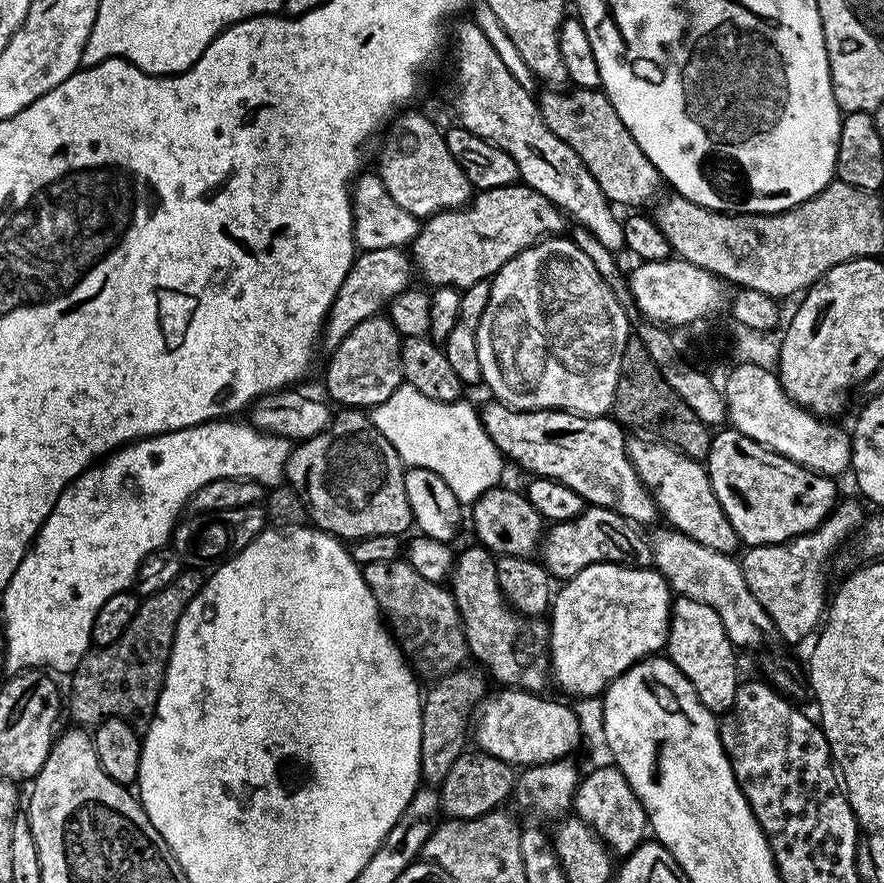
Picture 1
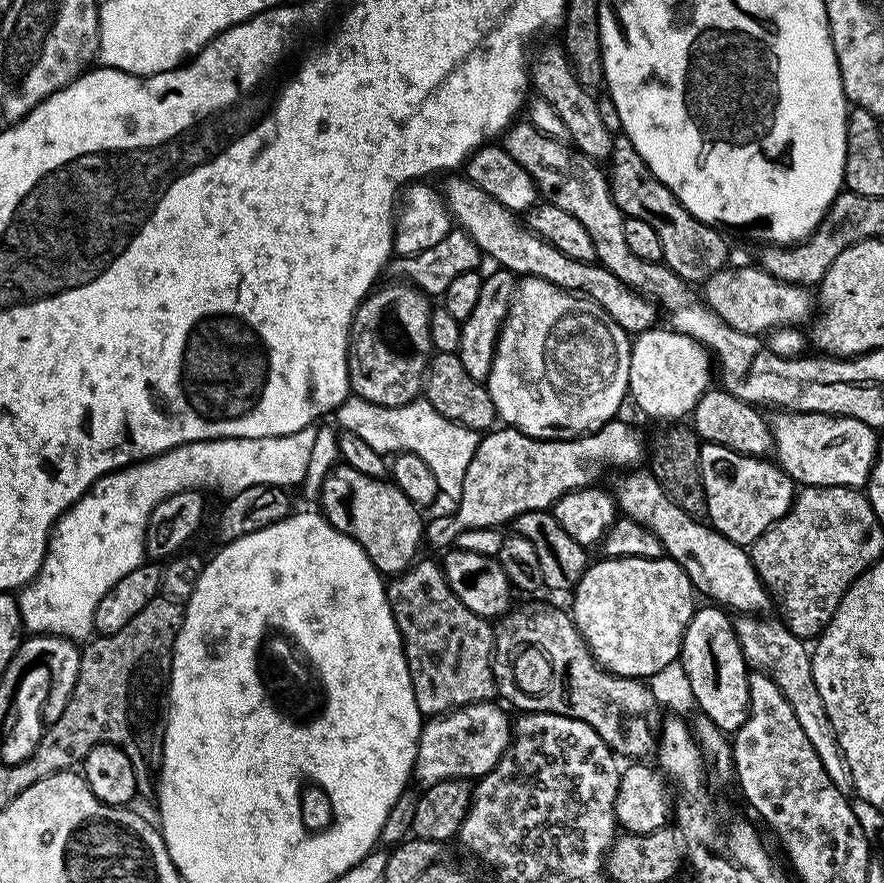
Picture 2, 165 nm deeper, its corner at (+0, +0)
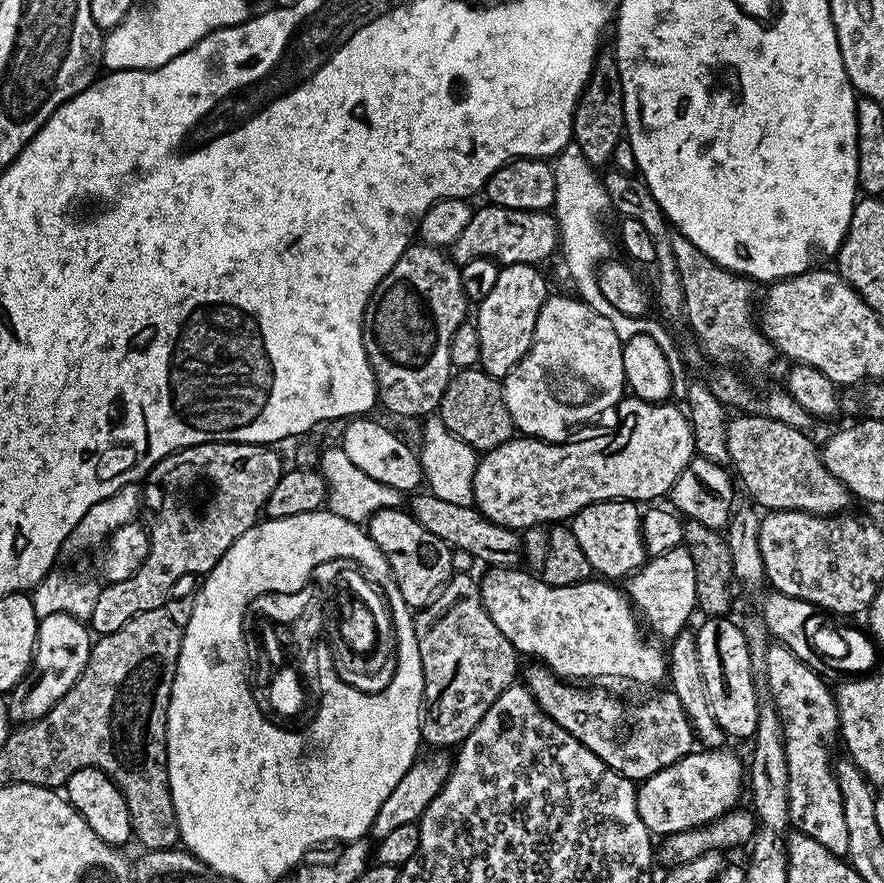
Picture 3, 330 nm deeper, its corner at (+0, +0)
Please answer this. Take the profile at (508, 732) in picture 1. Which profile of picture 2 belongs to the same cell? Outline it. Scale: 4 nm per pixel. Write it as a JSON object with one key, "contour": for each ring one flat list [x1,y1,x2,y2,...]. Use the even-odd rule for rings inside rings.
{"contour":[[485,702,467,704,445,715,431,717,421,727,420,740,416,744,415,783,427,786,447,780,471,781,494,770,514,735,513,721,510,716,508,720,503,710,499,703]]}

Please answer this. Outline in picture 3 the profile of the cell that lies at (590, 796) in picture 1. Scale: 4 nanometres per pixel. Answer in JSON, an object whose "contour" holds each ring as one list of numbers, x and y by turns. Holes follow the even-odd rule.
{"contour":[[693,750,678,762,658,770,636,789,638,818,648,831,663,838,691,828,700,828,733,811,746,784,746,764,729,750]]}

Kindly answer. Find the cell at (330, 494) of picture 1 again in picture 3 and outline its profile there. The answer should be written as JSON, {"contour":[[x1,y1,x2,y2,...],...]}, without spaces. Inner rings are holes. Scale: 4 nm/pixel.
{"contour":[[400,506,378,509,367,519,366,531,374,546,378,546,378,550,382,550,382,554,387,558,390,574,398,586,396,596,409,609,419,610,427,606,451,578,453,549,449,548,446,542,442,542,442,538,430,534,430,530,422,526,422,522,413,518,411,511]]}

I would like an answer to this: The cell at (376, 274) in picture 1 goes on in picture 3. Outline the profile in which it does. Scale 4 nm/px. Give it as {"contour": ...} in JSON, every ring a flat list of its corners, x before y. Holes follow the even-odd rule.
{"contour":[[485,203,485,208,477,207,473,211,470,222,462,230,462,234,450,246,450,255,457,265,474,262,474,258,490,258,497,264,535,264,543,265,543,260,548,260,552,255,557,255,560,243,560,229,556,227,556,217,551,211,531,212,530,210,510,210,506,206]]}

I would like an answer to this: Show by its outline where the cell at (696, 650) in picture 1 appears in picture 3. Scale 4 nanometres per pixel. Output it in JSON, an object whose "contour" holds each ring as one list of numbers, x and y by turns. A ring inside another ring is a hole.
{"contour":[[714,616,703,622,705,624,701,628,695,629,695,634,698,642,698,658,702,661,702,678,706,678,706,694,710,694,710,710,714,710,714,718,718,718,718,726,722,726,725,737,737,736,738,739,747,741,755,737,761,705,756,704,756,684,752,681,754,679,752,659,744,637,744,629,728,616]]}

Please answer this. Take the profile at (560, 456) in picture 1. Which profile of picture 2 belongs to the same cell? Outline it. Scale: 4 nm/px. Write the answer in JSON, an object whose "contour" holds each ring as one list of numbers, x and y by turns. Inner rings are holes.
{"contour":[[628,470,614,487,617,509,627,519,638,522,662,542,667,559,673,560,690,578,697,593,710,596,715,603,738,614,766,614,774,601,754,570,751,555,739,544,730,542,709,523,686,514,662,490,651,471]]}

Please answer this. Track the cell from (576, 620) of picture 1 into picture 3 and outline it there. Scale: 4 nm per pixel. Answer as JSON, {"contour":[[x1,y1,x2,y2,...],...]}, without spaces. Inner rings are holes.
{"contour":[[681,546,661,556,645,559,644,566,627,577,626,595,632,607,660,636,671,638,689,627,688,619,697,611,694,590,694,558]]}

